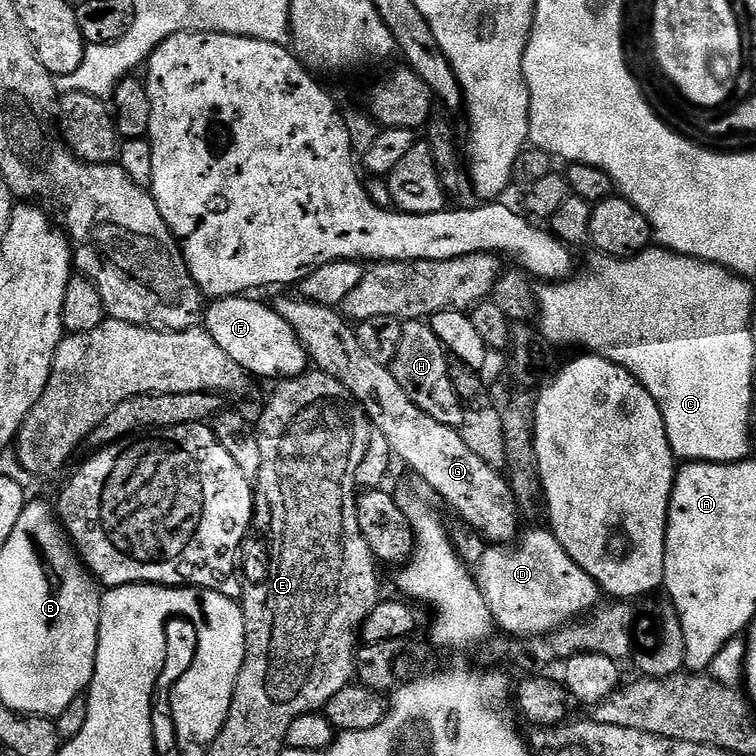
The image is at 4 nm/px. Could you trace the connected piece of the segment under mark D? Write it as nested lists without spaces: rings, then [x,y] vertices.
[[[532,526],[528,530],[511,546],[486,546],[485,541],[479,538],[458,544],[459,555],[474,566],[476,584],[482,598],[486,598],[495,627],[512,638],[553,632],[555,628],[562,628],[591,613],[602,600],[600,587],[594,578],[590,578],[590,574],[586,574],[586,570],[582,570],[566,550],[562,550],[551,530],[544,526]]]

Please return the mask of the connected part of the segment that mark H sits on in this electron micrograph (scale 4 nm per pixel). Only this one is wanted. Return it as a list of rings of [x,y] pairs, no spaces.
[[[428,320],[403,321],[402,342],[390,367],[394,378],[398,378],[398,386],[402,386],[406,394],[410,394],[410,402],[414,402],[414,406],[451,428],[459,429],[464,423],[464,407],[450,378],[448,351],[444,349],[442,342],[438,342],[438,334],[434,334]]]

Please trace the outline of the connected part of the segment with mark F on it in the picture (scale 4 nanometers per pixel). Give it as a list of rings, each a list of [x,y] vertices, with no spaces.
[[[241,294],[213,299],[202,317],[203,327],[210,338],[214,338],[214,342],[218,342],[218,346],[222,346],[222,350],[226,350],[226,354],[230,354],[230,358],[234,358],[234,362],[238,362],[249,377],[265,376],[276,382],[303,376],[309,371],[310,361],[298,334],[271,303],[263,304],[252,298],[251,295]]]

